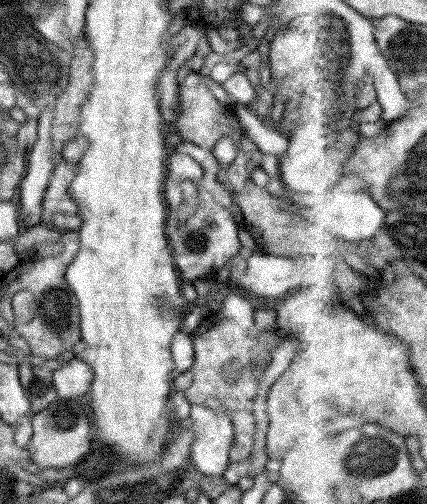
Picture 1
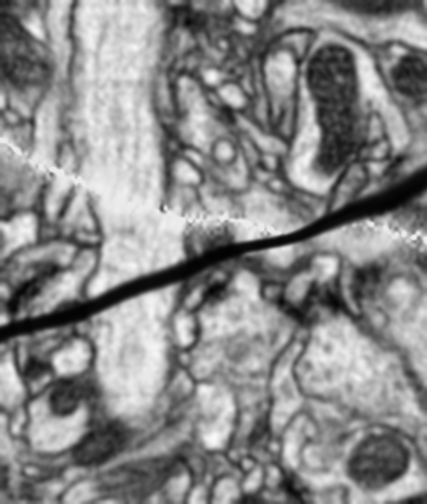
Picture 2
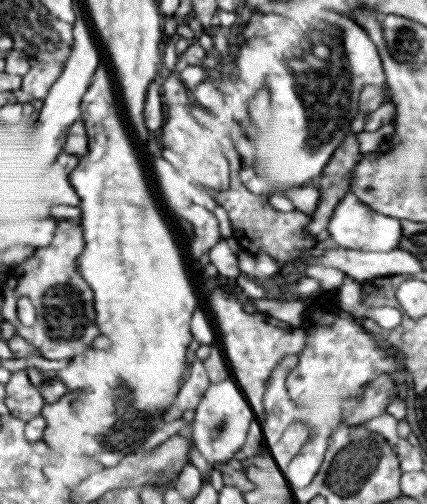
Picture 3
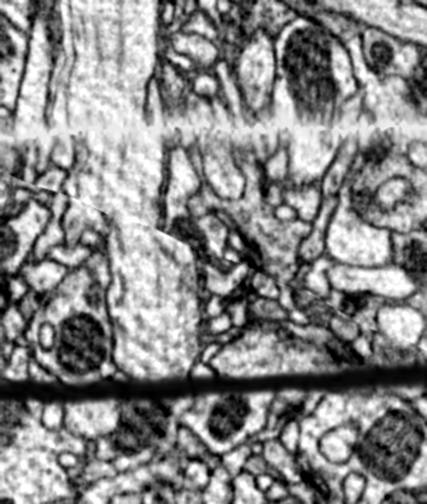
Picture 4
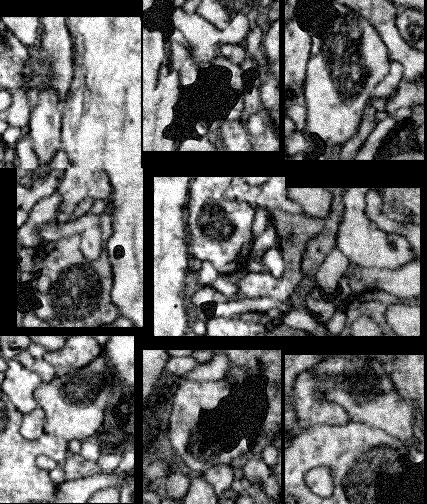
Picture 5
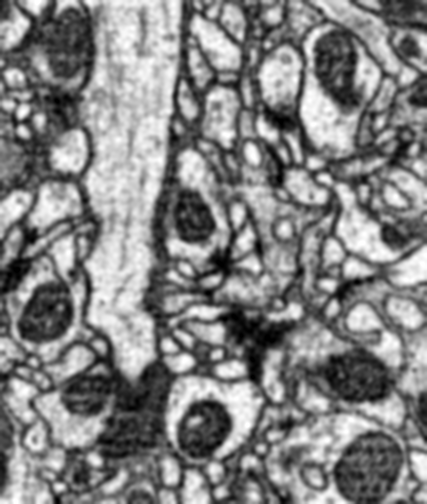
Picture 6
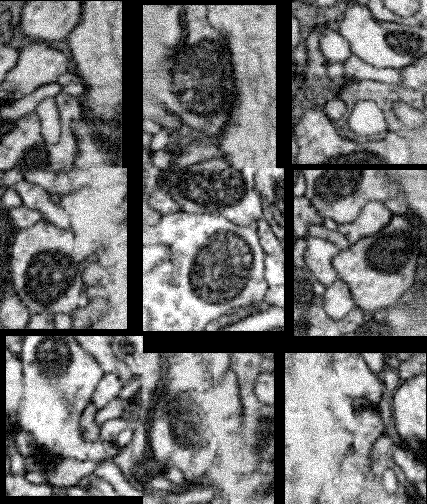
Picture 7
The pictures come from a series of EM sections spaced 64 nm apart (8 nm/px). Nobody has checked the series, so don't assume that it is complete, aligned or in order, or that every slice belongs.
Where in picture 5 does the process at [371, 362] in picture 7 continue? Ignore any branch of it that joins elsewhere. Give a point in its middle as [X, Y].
[212, 8]

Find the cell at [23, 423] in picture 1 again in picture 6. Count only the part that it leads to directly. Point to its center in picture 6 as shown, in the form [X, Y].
[36, 439]

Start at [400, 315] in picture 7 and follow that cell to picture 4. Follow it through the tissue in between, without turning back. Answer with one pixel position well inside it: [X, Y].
[105, 451]

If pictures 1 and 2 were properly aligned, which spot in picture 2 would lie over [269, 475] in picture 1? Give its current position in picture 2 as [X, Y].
[270, 455]

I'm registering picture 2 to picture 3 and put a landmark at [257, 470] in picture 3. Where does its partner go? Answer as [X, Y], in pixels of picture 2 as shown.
[249, 460]

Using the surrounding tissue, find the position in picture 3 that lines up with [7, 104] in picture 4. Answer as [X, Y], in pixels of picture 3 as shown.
[38, 91]

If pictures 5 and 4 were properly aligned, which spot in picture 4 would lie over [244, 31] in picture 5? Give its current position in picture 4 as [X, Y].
[213, 61]

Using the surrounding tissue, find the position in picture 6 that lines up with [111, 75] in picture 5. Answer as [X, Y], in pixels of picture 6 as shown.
[124, 50]

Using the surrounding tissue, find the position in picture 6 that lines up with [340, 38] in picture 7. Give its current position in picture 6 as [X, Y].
[336, 236]

